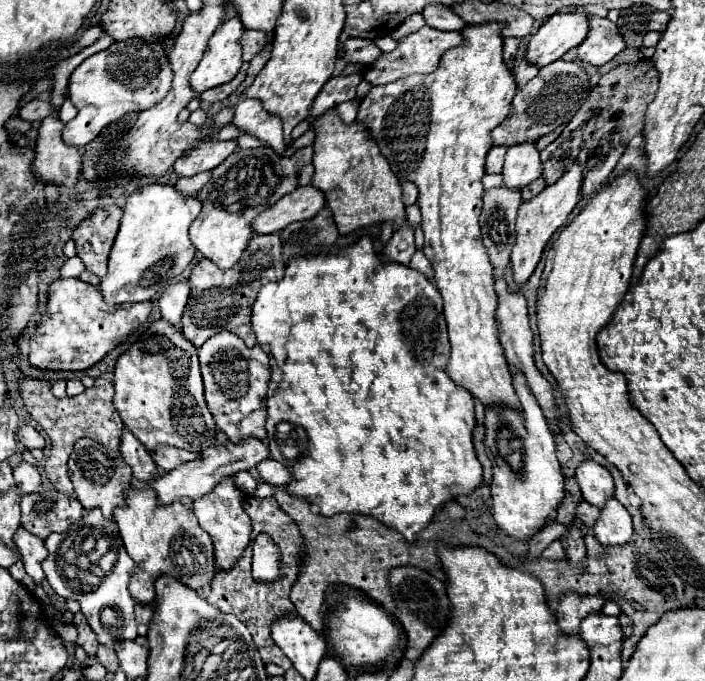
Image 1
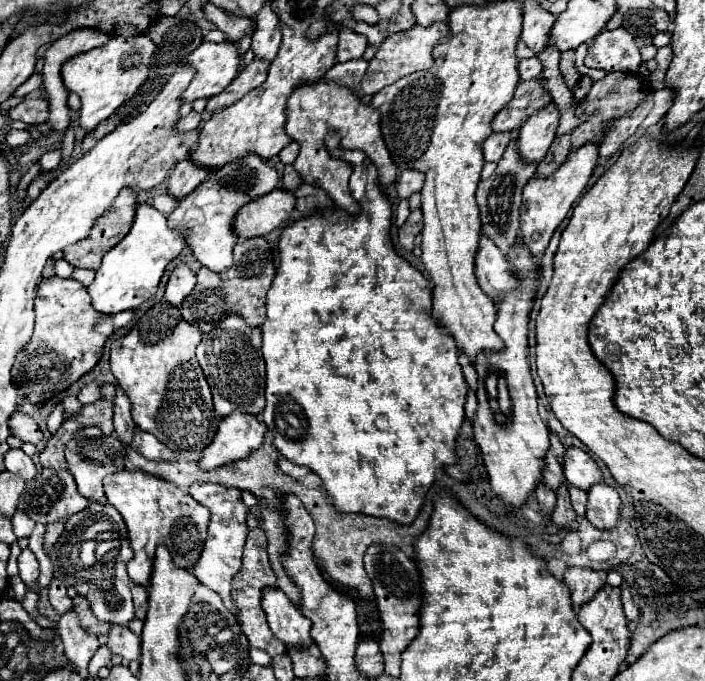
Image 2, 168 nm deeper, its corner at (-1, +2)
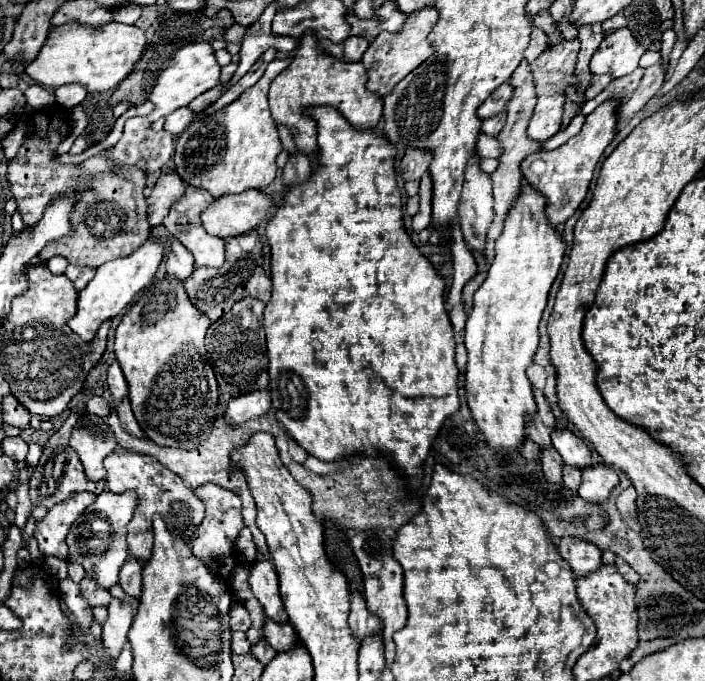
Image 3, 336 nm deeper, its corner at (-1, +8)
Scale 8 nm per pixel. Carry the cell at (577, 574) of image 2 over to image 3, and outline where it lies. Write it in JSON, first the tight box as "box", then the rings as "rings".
{"box":[557,537,601,579],"rings":[[[565,537],[559,541],[557,551],[571,565],[577,579],[581,579],[601,567],[601,551],[587,541]]]}

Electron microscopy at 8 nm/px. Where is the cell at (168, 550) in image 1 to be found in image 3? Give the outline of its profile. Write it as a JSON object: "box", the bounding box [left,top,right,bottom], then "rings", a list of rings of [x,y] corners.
{"box":[105,451,205,563],"rings":[[[119,451],[111,453],[105,459],[105,469],[107,469],[107,489],[111,493],[125,493],[125,491],[135,491],[139,497],[135,515],[133,515],[133,525],[129,523],[127,529],[127,543],[129,543],[129,555],[145,563],[151,557],[153,549],[153,515],[161,515],[167,523],[169,533],[175,537],[181,537],[185,541],[195,539],[195,529],[203,521],[205,515],[205,503],[195,497],[193,489],[189,489],[179,475],[163,467],[157,459],[133,451]]]}

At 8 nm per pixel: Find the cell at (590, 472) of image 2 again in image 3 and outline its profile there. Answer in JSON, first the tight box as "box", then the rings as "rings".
{"box":[551,429,593,469],"rings":[[[555,429],[551,433],[551,439],[553,439],[553,447],[559,451],[565,465],[571,465],[577,469],[585,469],[585,467],[593,465],[591,451],[589,451],[587,443],[583,439],[579,439],[577,435],[573,435],[571,431]]]}

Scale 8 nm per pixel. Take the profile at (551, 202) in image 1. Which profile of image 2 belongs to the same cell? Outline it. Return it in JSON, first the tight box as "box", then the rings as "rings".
{"box":[521,143,599,257],"rings":[[[585,143],[577,151],[571,151],[565,163],[551,173],[549,177],[531,177],[531,181],[525,185],[523,205],[521,205],[521,243],[533,251],[533,255],[541,257],[551,241],[551,235],[559,227],[559,223],[567,217],[569,209],[575,205],[575,201],[585,191],[591,173],[599,159],[599,145],[597,143]]]}

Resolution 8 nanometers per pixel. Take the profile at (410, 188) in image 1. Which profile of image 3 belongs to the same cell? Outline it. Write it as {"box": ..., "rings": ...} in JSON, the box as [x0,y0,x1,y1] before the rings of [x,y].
{"box":[399,149,433,181],"rings":[[[409,149],[409,151],[405,151],[405,155],[401,159],[401,165],[399,165],[403,181],[419,181],[421,175],[427,173],[431,159],[433,157],[425,149]]]}

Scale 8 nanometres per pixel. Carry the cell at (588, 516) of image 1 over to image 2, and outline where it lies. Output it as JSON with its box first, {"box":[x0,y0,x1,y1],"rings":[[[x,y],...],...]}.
{"box":[569,487,587,515],"rings":[[[569,487],[569,495],[571,495],[571,503],[577,515],[585,515],[585,505],[587,505],[587,491],[581,491],[577,487]]]}

